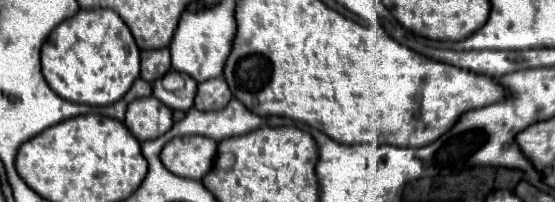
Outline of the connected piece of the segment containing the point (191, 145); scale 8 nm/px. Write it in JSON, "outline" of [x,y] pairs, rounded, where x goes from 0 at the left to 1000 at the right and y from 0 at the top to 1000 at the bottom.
{"outline":[[[328,673],[306,693],[288,782],[295,822],[321,871],[364,891],[382,832],[389,772],[389,693],[375,673]]]}

